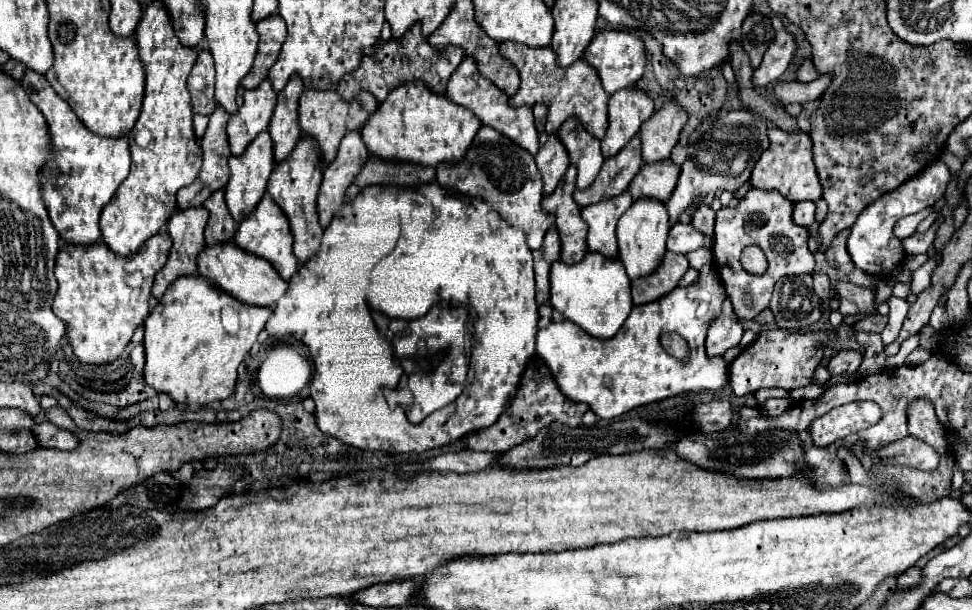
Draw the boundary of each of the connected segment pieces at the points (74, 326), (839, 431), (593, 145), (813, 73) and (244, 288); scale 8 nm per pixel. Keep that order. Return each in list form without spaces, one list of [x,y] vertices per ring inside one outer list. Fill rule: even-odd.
[[[168,233],[150,237],[132,257],[116,257],[104,243],[90,247],[64,245],[56,259],[58,291],[52,311],[66,323],[74,355],[88,365],[104,365],[118,359],[134,331],[150,311],[150,289],[158,269],[166,265],[172,241]]]
[[[868,401],[848,403],[814,419],[810,423],[810,437],[814,445],[826,447],[838,439],[848,437],[850,433],[876,425],[880,417],[882,417],[882,411],[874,403],[868,403]]]
[[[568,119],[566,125],[558,129],[558,137],[570,155],[570,163],[578,169],[578,189],[590,187],[604,163],[600,141],[586,133],[586,129],[574,119]]]
[[[804,61],[802,67],[798,69],[798,81],[814,81],[818,79],[818,71],[814,69],[812,61]]]
[[[226,243],[222,247],[206,247],[198,255],[198,273],[206,279],[212,279],[214,285],[218,285],[224,293],[232,295],[240,303],[254,307],[272,307],[288,289],[288,283],[276,273],[272,265],[268,265],[266,259],[244,253],[234,243]]]

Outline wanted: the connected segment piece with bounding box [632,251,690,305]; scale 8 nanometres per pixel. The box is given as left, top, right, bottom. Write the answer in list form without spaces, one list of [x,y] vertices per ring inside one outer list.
[[[666,251],[664,261],[652,275],[632,281],[634,305],[646,305],[646,303],[652,303],[652,301],[668,295],[672,289],[678,287],[678,281],[684,277],[688,267],[690,267],[690,263],[684,255]]]

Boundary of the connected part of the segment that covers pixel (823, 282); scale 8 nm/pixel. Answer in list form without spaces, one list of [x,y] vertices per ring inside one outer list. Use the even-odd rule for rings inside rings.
[[[816,273],[814,275],[814,291],[820,295],[820,299],[822,301],[828,301],[828,297],[830,297],[830,279],[828,279],[828,275],[826,273]]]

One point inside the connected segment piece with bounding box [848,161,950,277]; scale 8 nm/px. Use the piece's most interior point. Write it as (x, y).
(874, 249)

